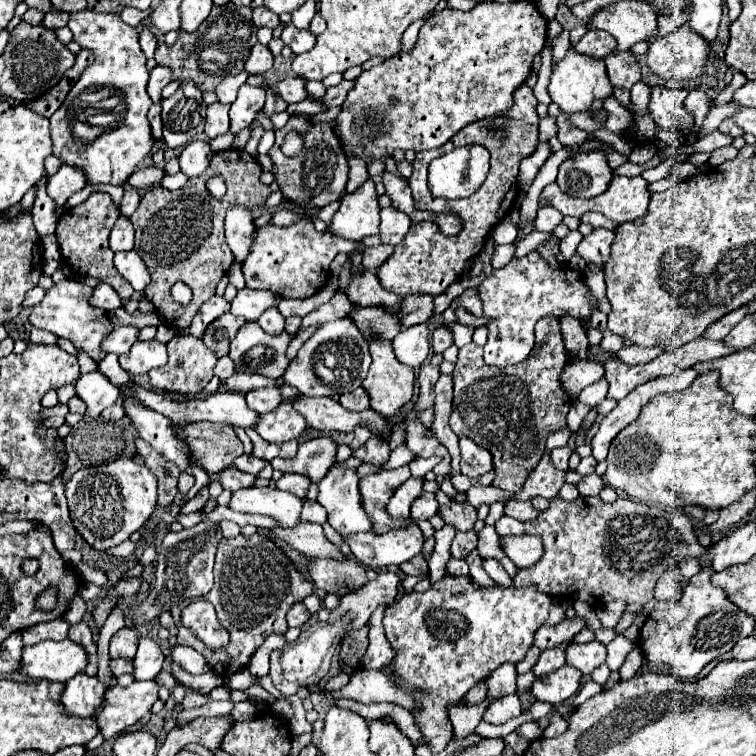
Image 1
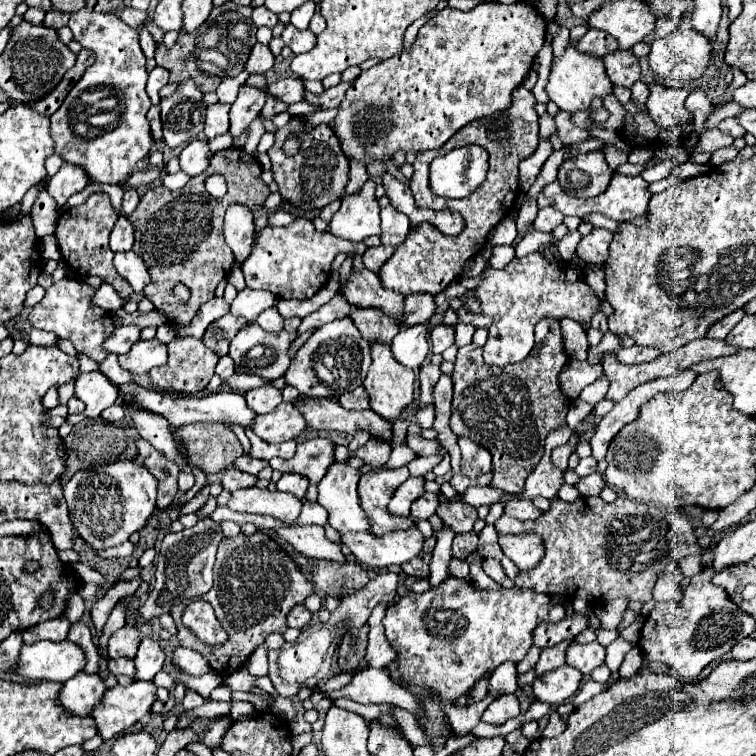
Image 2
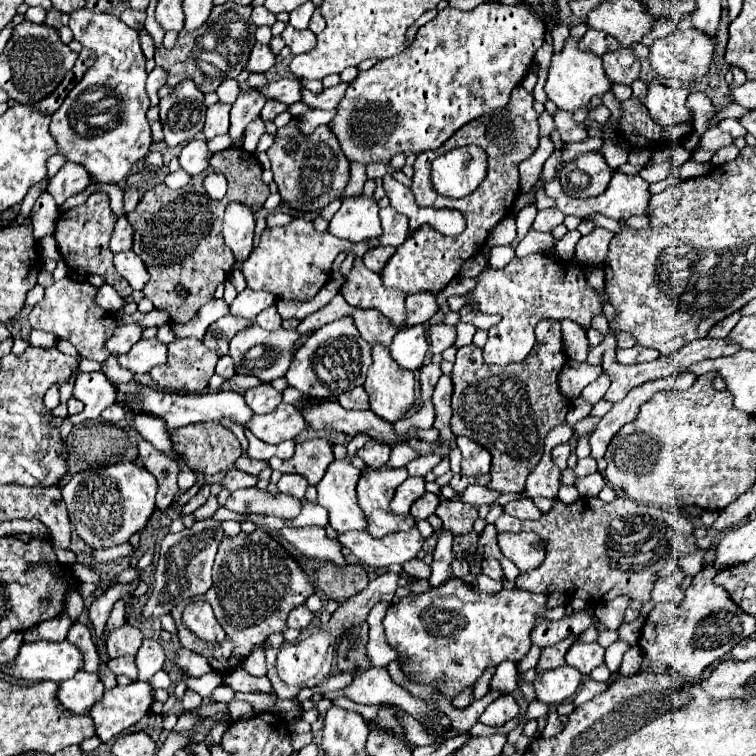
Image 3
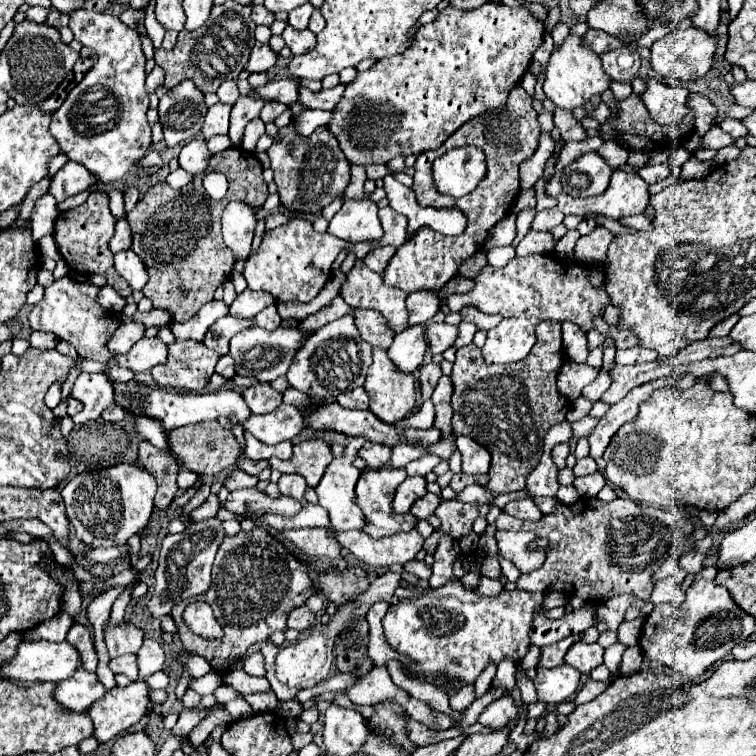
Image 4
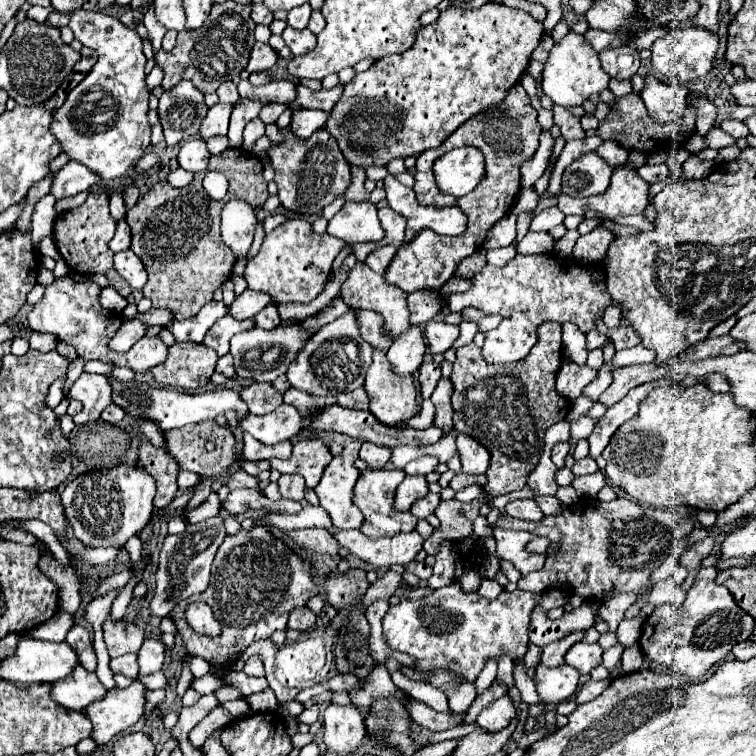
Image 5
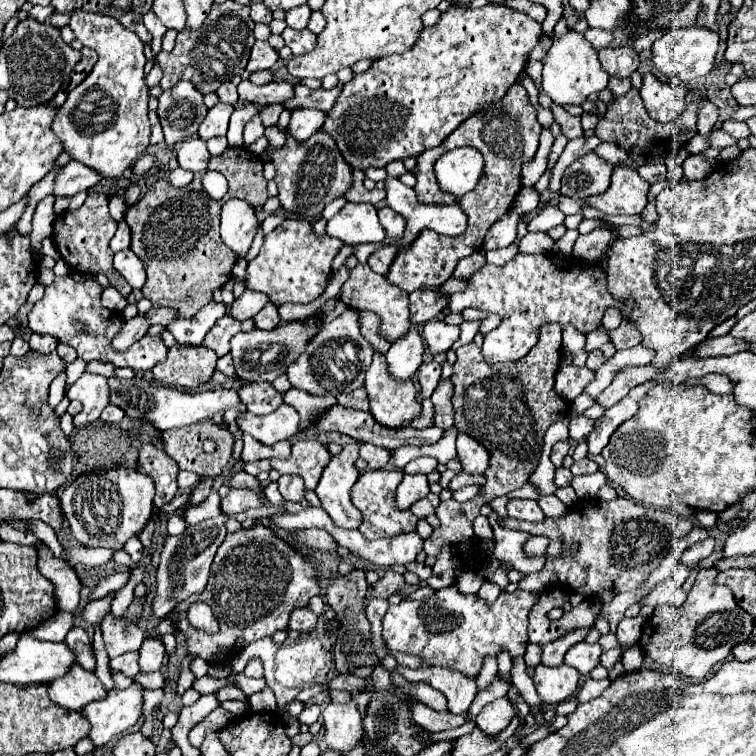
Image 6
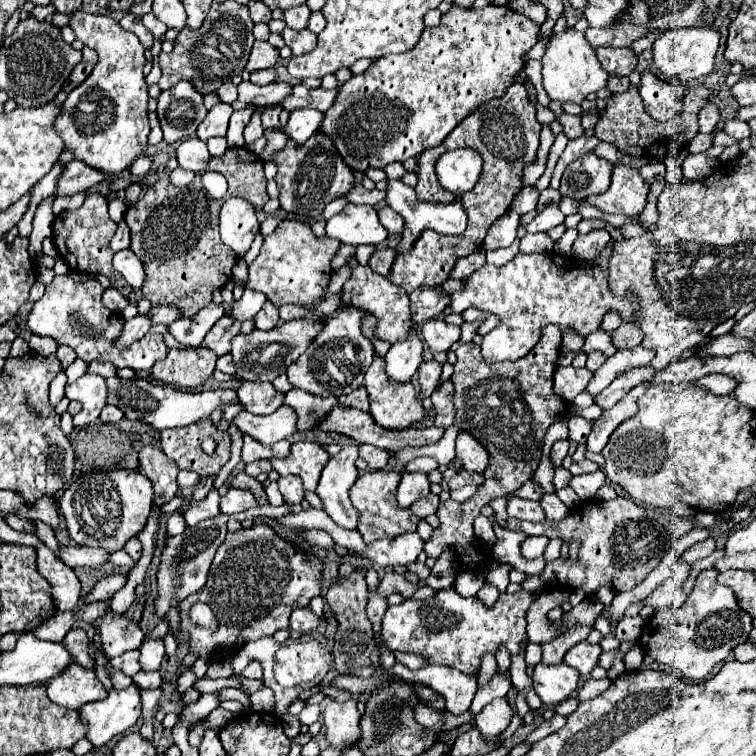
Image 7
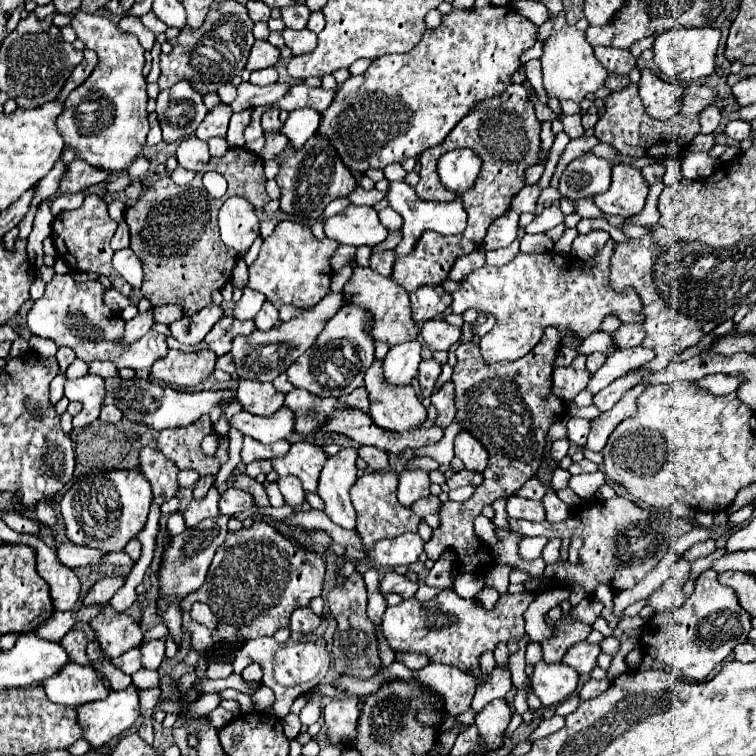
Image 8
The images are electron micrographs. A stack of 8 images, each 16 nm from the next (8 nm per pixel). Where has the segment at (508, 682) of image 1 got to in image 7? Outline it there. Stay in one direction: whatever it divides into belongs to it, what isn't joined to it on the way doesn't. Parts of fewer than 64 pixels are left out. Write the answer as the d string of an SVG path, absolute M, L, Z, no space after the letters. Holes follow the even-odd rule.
M500 646L500 650L496 652L496 662L498 662L498 670L502 674L508 674L510 672L510 652L506 648Z

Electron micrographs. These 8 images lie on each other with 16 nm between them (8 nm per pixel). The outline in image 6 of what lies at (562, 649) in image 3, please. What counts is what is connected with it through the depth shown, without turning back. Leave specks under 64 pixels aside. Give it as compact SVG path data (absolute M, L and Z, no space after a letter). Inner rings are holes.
M582 628L582 630L570 632L568 636L562 636L554 644L546 644L542 648L542 664L544 666L560 666L560 664L564 664L564 654L568 652L568 648L574 646L576 642L582 642L584 636L586 636L586 632L588 630Z

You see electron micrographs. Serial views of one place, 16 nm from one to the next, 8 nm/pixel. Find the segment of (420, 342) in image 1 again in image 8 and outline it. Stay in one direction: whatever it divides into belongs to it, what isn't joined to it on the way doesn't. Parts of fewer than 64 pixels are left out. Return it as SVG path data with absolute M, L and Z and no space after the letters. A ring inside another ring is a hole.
M418 338L396 344L384 358L384 376L390 384L408 384L422 362L422 344Z

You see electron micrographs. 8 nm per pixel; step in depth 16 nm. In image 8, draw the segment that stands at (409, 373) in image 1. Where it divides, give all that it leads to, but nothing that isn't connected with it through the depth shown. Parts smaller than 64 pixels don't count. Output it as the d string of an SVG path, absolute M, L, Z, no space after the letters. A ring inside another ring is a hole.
M376 358L366 372L366 390L370 394L370 416L384 430L404 432L426 418L426 408L416 398L412 384L394 386L384 378L384 360Z

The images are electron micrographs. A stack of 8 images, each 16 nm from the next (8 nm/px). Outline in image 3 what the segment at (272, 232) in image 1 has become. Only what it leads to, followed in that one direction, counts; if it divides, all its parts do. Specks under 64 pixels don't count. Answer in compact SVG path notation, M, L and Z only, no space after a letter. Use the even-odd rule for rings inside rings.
M296 218L288 226L264 228L260 242L244 262L242 272L248 288L254 286L254 290L268 290L278 300L310 300L326 284L330 264L340 252L354 252L358 256L364 256L366 250L366 242L354 244L340 240L330 232L316 232L312 222Z

